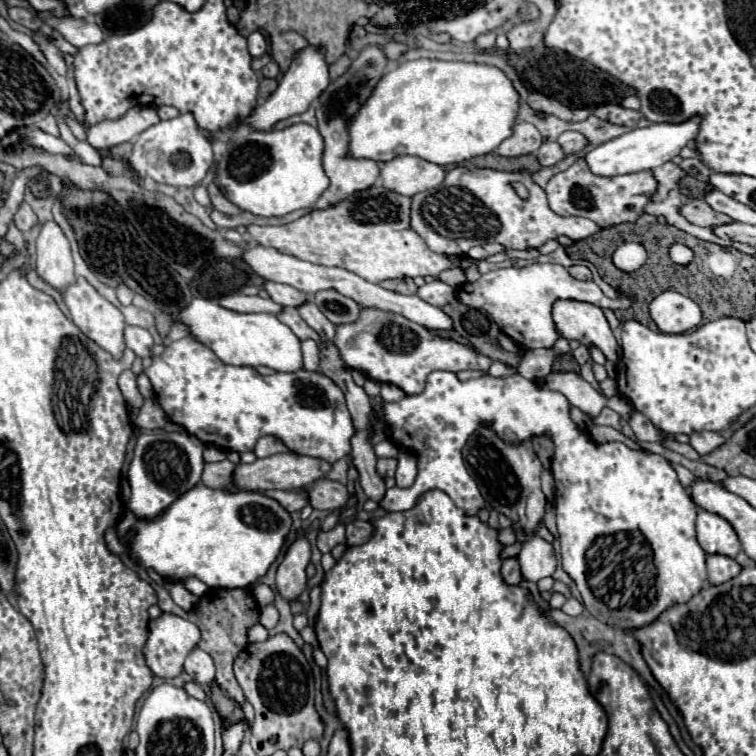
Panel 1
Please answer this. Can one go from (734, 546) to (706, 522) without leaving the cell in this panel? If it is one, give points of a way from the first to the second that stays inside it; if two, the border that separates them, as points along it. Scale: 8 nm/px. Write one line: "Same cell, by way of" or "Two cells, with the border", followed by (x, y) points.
Same cell, by way of (720, 534)

